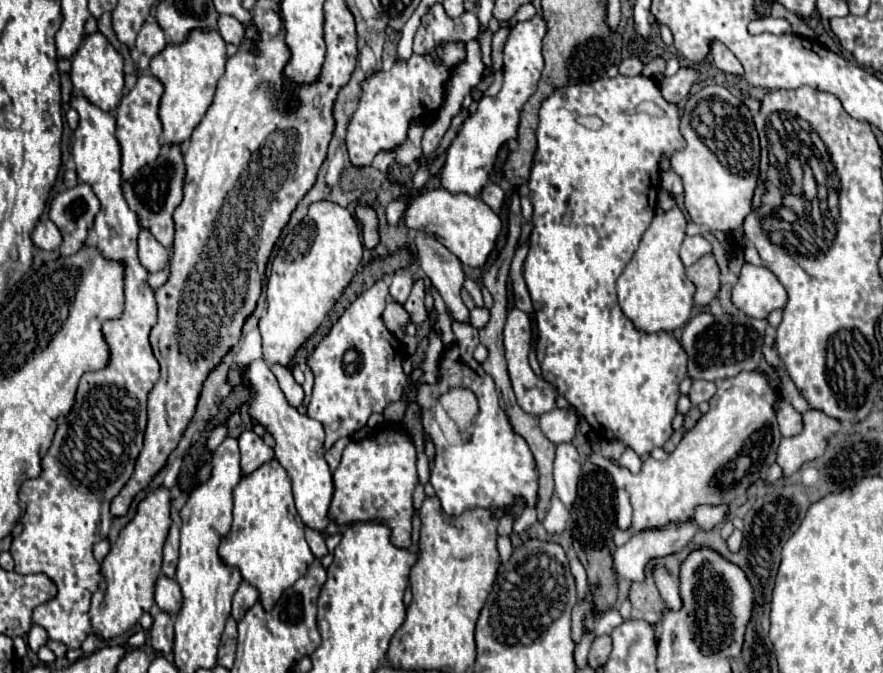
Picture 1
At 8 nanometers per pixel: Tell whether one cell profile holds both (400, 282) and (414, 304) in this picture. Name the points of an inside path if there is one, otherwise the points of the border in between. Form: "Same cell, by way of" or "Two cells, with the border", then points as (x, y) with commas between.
Two cells, with the border (403, 306), (407, 302), (407, 299), (411, 294), (414, 281)

